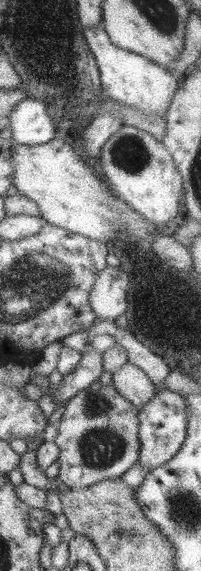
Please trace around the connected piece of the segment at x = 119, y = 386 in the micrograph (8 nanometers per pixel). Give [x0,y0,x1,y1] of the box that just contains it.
[112,362,157,411]

